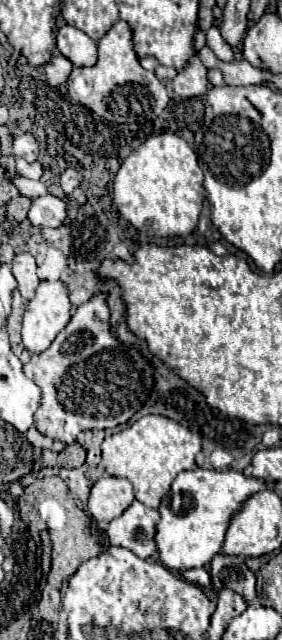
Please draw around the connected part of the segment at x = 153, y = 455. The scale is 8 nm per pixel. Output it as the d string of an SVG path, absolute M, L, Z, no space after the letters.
M145 415L139 421L135 421L133 425L129 425L127 429L105 437L105 441L103 441L103 465L105 465L105 469L107 469L109 475L113 475L113 477L125 477L125 479L129 479L133 483L137 501L141 501L147 507L157 509L161 497L169 491L173 479L181 471L195 467L195 455L199 451L201 451L201 437L197 433L189 431L181 423L177 423L173 419L167 419L163 415Z

